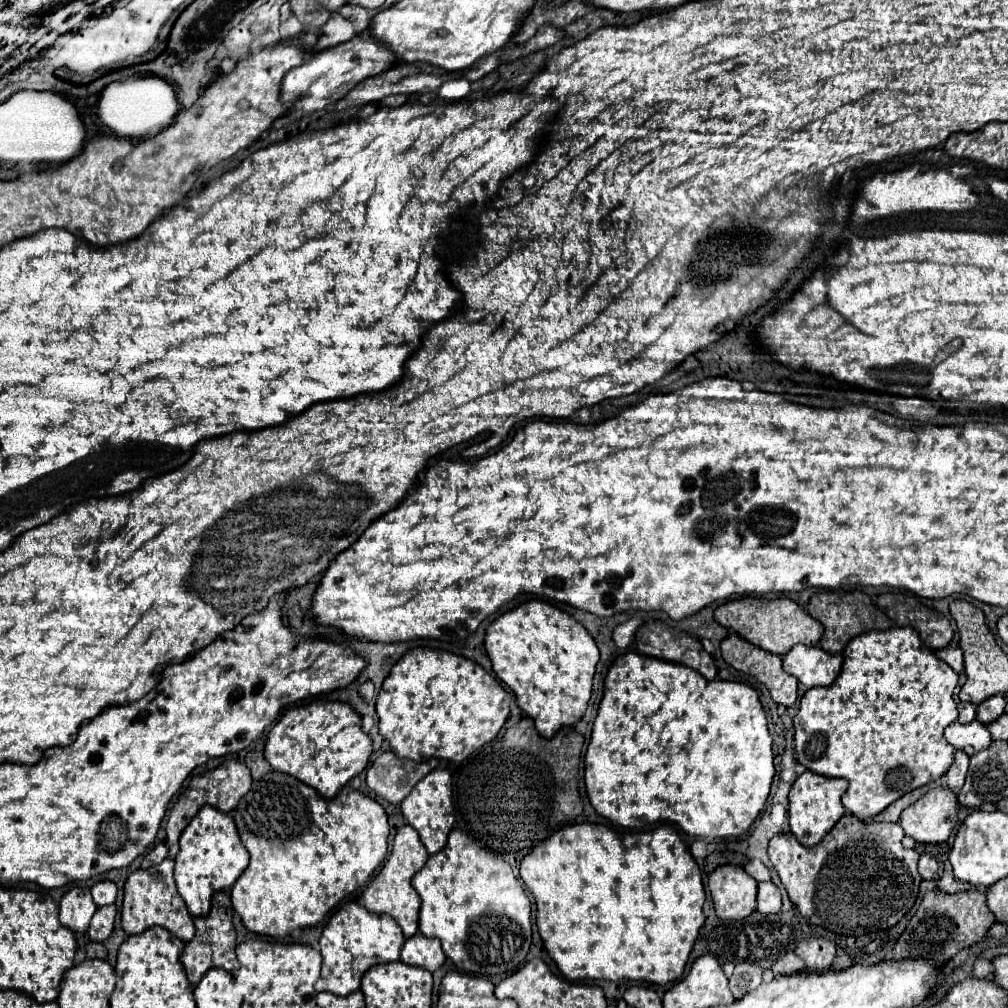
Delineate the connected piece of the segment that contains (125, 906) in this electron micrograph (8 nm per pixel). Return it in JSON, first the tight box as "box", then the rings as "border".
{"box":[122,858,194,942],"border":[[[166,858],[164,862],[148,870],[140,868],[128,876],[122,902],[122,928],[126,934],[140,934],[152,926],[162,926],[184,942],[188,942],[194,936],[194,920],[174,886],[172,870],[174,870],[174,860]]]}

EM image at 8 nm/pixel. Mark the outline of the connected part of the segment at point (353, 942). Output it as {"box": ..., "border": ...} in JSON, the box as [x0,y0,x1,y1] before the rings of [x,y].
{"box":[316,902,406,996],"border":[[[358,902],[342,904],[320,936],[320,954],[324,960],[322,974],[316,982],[316,992],[332,992],[338,996],[356,992],[360,988],[360,978],[368,968],[400,958],[404,940],[406,938],[400,926],[388,914],[372,914]]]}

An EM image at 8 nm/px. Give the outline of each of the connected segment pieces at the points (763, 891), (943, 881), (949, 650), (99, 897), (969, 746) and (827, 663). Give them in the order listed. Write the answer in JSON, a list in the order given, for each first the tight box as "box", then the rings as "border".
[{"box":[756,882,780,914],"border":[[[758,882],[758,904],[756,910],[762,914],[778,914],[780,912],[780,890],[772,882]]]},{"box":[938,862,970,894],"border":[[[946,862],[944,874],[942,874],[942,878],[938,880],[938,888],[940,888],[942,892],[956,894],[956,892],[968,890],[968,888],[970,888],[970,884],[968,884],[968,882],[960,882],[960,880],[956,880],[956,878],[954,878],[954,874],[952,874],[952,866],[950,866],[950,862]]]},{"box":[934,644,964,672],"border":[[[952,644],[952,646],[946,646],[944,650],[938,650],[938,652],[934,652],[942,662],[946,662],[954,672],[962,672],[964,670],[964,664],[962,664],[962,650],[956,646],[956,644]]]},{"box":[92,880,116,906],"border":[[[100,880],[92,886],[92,898],[96,906],[108,906],[116,900],[116,884],[110,880]]]},{"box":[944,720,992,756],"border":[[[978,720],[970,722],[970,724],[960,724],[954,722],[944,730],[944,738],[958,750],[964,750],[966,754],[974,756],[980,750],[988,748],[992,744],[992,738],[988,734],[988,728],[984,724],[980,724]]]},{"box":[784,646,842,688],"border":[[[794,646],[784,656],[784,670],[806,688],[830,686],[842,668],[842,654],[828,654],[818,646]]]}]

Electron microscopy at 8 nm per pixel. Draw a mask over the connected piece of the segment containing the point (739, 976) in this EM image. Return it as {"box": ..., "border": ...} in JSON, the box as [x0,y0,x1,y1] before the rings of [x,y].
{"box":[730,964,762,1000],"border":[[[738,964],[734,968],[734,974],[730,978],[730,990],[734,994],[736,1000],[740,1000],[746,992],[750,990],[756,990],[762,982],[762,968],[756,966],[756,964]]]}

